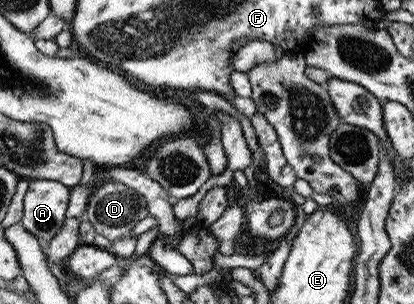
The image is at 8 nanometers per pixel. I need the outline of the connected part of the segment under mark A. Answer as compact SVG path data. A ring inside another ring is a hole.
M29 180L22 200L21 226L32 234L42 248L49 244L51 237L59 231L63 225L65 209L68 205L70 187L55 180Z

